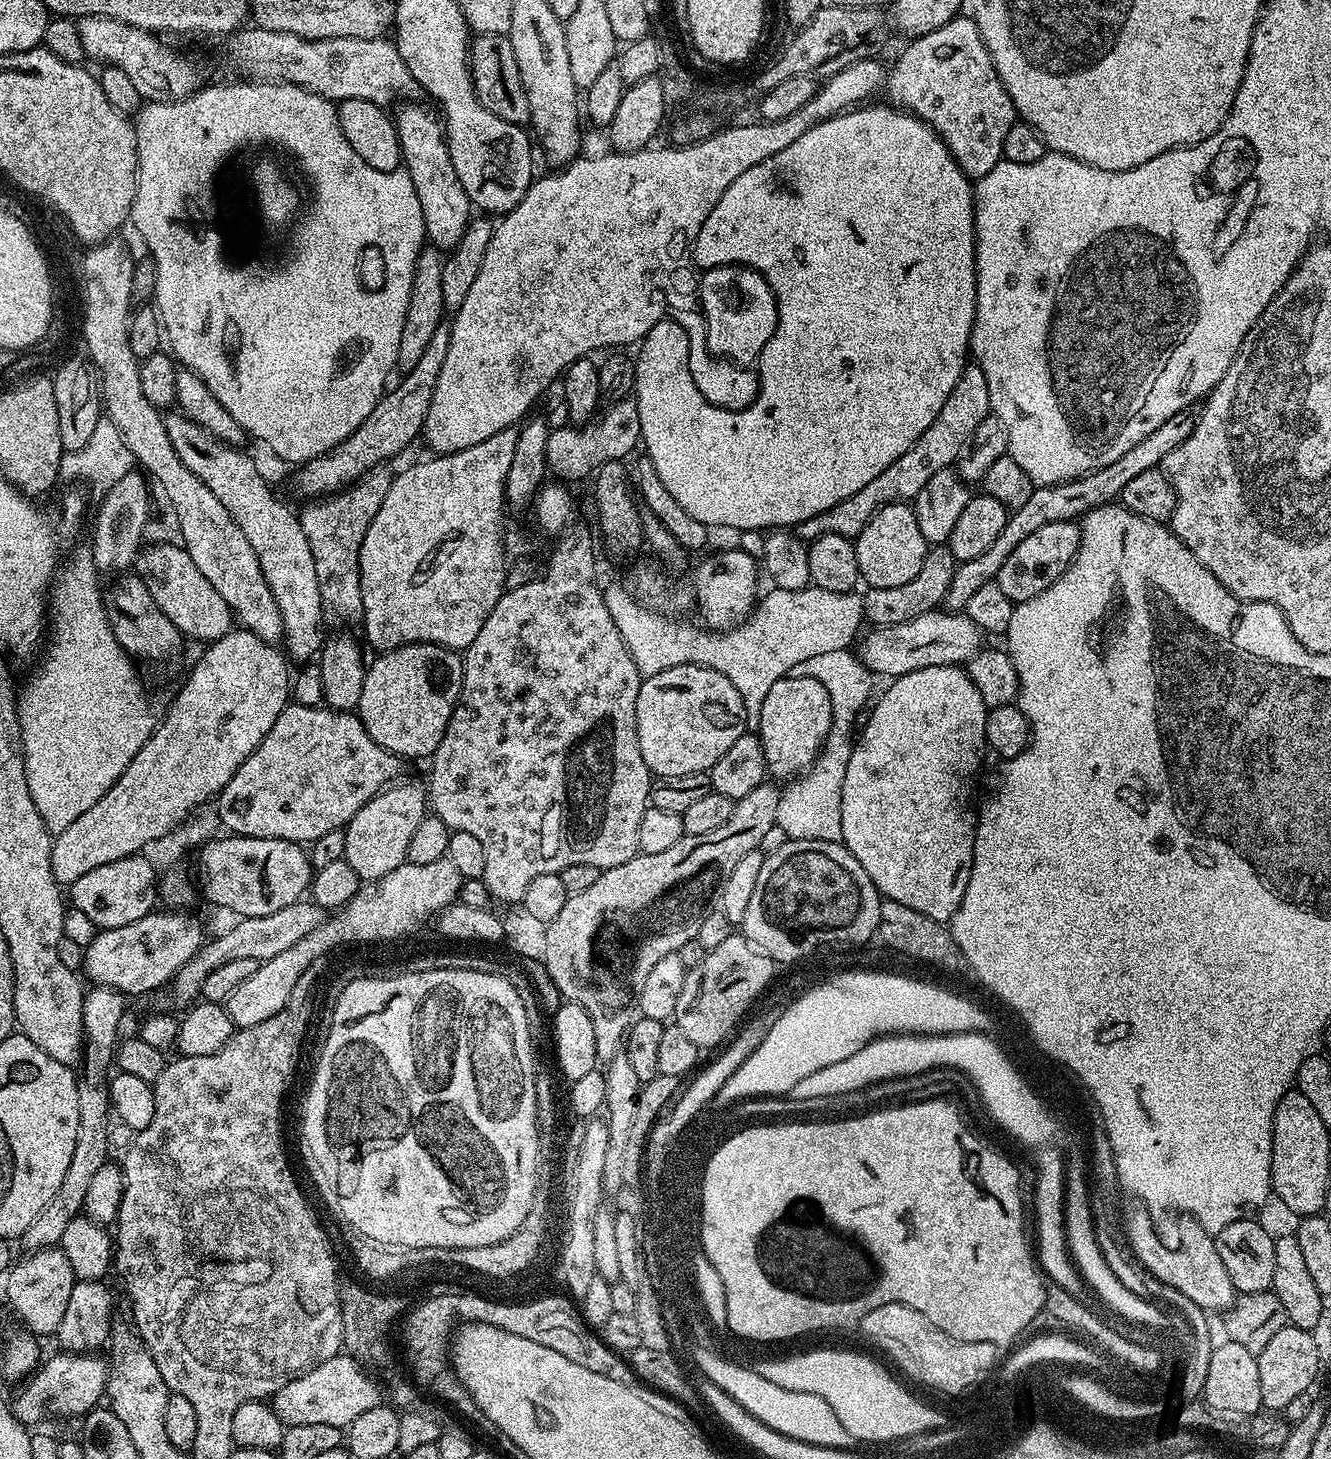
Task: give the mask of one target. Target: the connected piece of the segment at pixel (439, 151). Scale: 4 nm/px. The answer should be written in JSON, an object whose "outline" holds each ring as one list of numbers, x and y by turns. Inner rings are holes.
{"outline":[[408,106,395,113,396,133,400,143,402,167,410,174,414,190,418,190,418,204,422,206,424,235,431,247,451,250,462,242,468,226,474,219,474,205,462,190,458,174,454,174,454,162,450,162,450,150,441,121,426,108]]}

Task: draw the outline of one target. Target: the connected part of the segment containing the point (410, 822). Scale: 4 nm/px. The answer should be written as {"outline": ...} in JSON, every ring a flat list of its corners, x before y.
{"outline":[[393,783,370,798,370,802,366,802,366,806,362,806,362,810,358,810,358,814,354,814,352,821,344,828,346,850,343,859,350,862,354,874,358,874,362,882,382,878,407,861,410,837,426,815,426,792,416,784,404,783]]}

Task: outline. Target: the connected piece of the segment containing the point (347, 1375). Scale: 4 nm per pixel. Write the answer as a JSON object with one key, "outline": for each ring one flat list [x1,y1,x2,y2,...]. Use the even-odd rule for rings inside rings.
{"outline":[[341,1354,331,1356,329,1360,321,1364,313,1364,311,1370,294,1378,294,1382,286,1382,282,1390,278,1390,270,1397,270,1403,276,1412,276,1417,285,1426,311,1426,313,1422,322,1422,326,1426,344,1430,350,1422,354,1422,354,1418,358,1418,358,1414,366,1414,366,1410,377,1407,381,1400,375,1382,347,1354]]}

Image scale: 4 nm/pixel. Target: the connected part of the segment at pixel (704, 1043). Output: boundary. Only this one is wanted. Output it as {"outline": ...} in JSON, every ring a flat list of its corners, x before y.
{"outline":[[743,935,728,936,726,942,707,949,698,966,687,969,674,1023,686,1033,690,1042,694,1042,697,1050,723,1045,737,1025,749,1015,748,1007,765,995,766,989,773,983,772,975,776,968,774,961,760,949,752,947]]}

